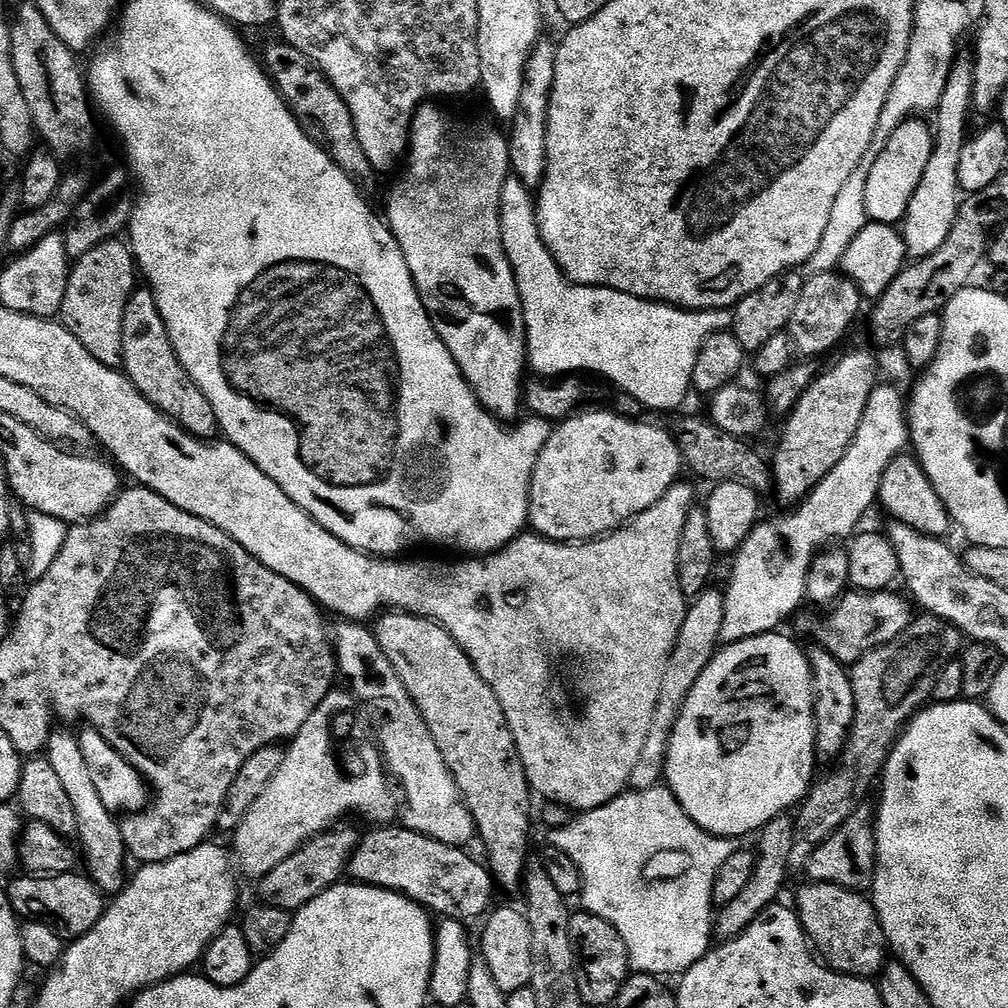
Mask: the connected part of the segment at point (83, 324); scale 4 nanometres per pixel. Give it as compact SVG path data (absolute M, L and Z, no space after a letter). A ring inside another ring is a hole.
M117 238L94 246L71 265L66 286L66 298L62 298L59 319L64 327L102 362L102 366L119 369L124 362L122 354L122 322L126 318L126 306L138 287L138 269L131 247Z

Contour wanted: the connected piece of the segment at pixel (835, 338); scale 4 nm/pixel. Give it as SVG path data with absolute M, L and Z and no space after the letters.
M839 271L808 276L804 282L802 298L798 298L798 310L794 310L792 323L786 329L797 353L804 358L826 355L851 330L860 312L860 303L862 297L858 286Z

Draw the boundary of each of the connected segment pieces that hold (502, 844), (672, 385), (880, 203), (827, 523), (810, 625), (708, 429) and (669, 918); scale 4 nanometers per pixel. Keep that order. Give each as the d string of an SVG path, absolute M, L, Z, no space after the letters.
M388 610L375 621L374 631L386 658L390 658L410 698L414 698L426 726L430 726L430 734L434 734L434 742L438 742L438 750L442 750L446 766L450 766L450 774L454 774L454 782L458 782L466 806L476 820L479 843L482 842L488 847L486 857L488 871L492 873L493 879L503 891L505 888L508 892L519 893L525 881L530 859L528 835L532 832L534 793L528 784L526 770L522 766L522 758L514 742L514 734L510 734L506 714L494 690L478 674L462 646L458 646L452 635L435 620L430 620L426 616L412 616L409 612Z
M509 176L502 186L500 199L500 225L502 246L510 258L518 294L524 311L524 325L528 339L528 359L533 373L544 378L559 378L565 374L592 374L597 372L613 380L628 396L656 412L668 412L676 408L692 388L694 362L698 362L698 350L715 332L727 332L732 327L732 313L726 308L685 310L655 300L643 300L613 288L591 288L585 284L573 284L558 266L558 262L546 250L540 227L536 221L536 201L533 193L516 177Z
M923 119L908 120L894 134L890 134L890 142L886 142L886 150L878 154L878 162L870 166L870 178L866 178L866 210L869 221L877 224L899 225L908 215L910 200L925 173L926 164L930 160L933 129L923 124Z
M877 383L870 394L870 402L866 402L862 426L858 426L858 434L854 434L854 442L850 442L850 450L846 450L842 462L838 462L838 466L834 466L834 470L826 474L824 481L808 497L791 510L785 511L788 512L785 516L776 516L773 520L761 519L746 538L746 542L742 542L742 546L734 554L733 560L736 561L732 564L732 577L729 578L728 588L726 587L724 592L724 613L720 635L724 644L742 642L751 636L762 636L766 632L777 631L781 627L779 624L787 616L794 615L800 603L802 605L805 603L806 574L810 574L810 566L814 562L816 553L827 549L833 541L847 541L861 527L860 519L867 514L868 507L879 501L882 478L890 462L901 455L910 444L905 393L903 396L894 385L884 383Z
M849 590L840 597L831 609L828 620L808 620L804 628L813 636L815 643L824 648L845 666L857 664L870 650L886 646L886 642L894 642L911 626L914 619L914 604L907 595L899 596L896 590L865 592Z
M680 416L670 424L672 433L676 437L681 459L700 478L710 480L712 484L726 481L739 481L749 485L758 494L765 494L773 489L771 467L769 463L749 445L749 441L727 434L709 419L698 416Z
M657 786L647 788L641 792L625 790L600 808L573 815L567 824L559 825L553 832L556 833L553 834L552 841L550 841L551 847L568 854L581 872L582 899L584 898L583 911L592 912L598 918L606 918L606 922L610 922L610 926L614 926L618 930L618 934L622 934L622 942L626 942L626 950L630 958L630 969L633 973L657 978L665 978L664 976L676 978L687 972L690 966L697 964L713 947L714 905L712 895L714 894L714 880L718 872L722 870L722 864L726 862L726 858L730 858L730 854L736 852L738 844L735 839L726 836L711 836L709 832L697 826L686 814L686 810L682 810L682 806L671 788Z

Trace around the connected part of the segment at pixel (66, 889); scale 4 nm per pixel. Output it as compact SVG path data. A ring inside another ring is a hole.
M63 872L61 876L23 875L6 888L8 900L17 917L42 921L66 942L84 936L104 917L106 896L91 876L76 872Z

